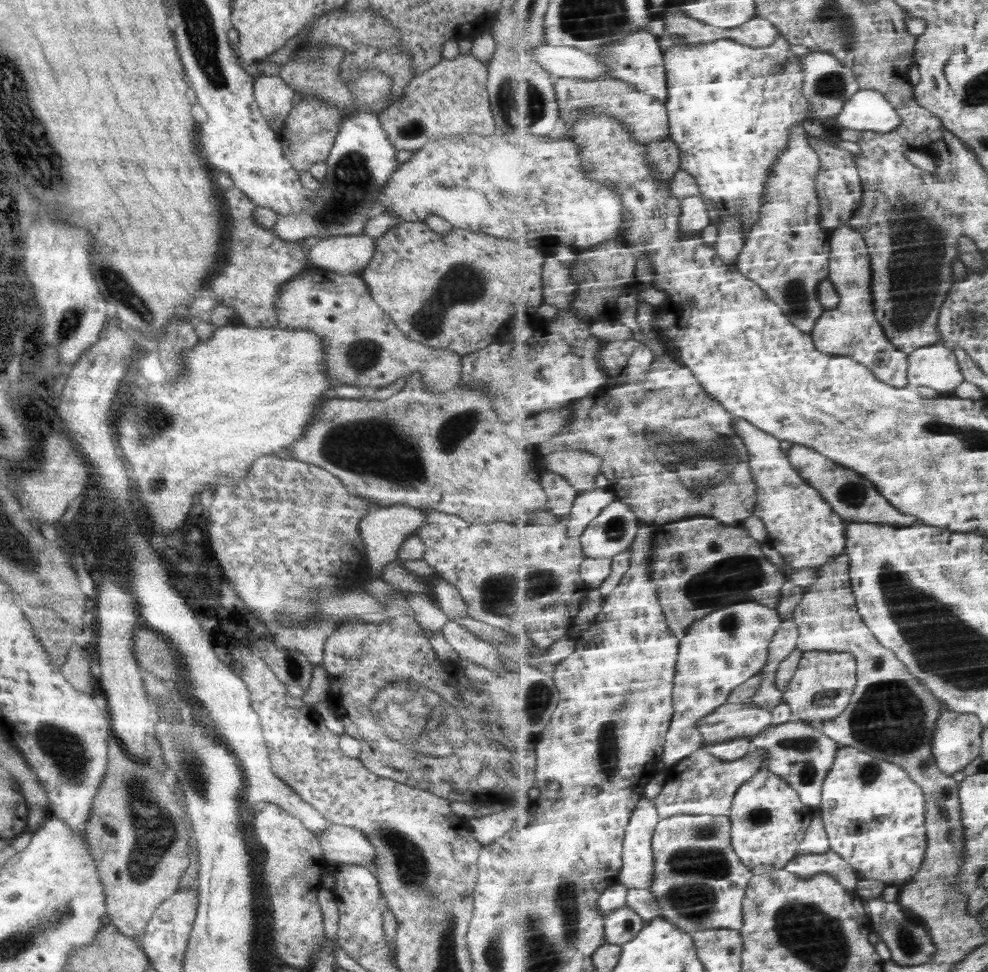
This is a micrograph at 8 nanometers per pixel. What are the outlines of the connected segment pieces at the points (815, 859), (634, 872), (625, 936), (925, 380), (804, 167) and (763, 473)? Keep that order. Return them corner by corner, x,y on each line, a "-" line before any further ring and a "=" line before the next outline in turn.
832,849
825,853
808,853
797,856
785,868
804,878
812,878
818,874
832,874
854,895
858,895
858,884
864,877
841,854
=
642,798
632,814
624,838
624,868
620,872
619,883
639,889
654,886
656,880
654,838
662,819
655,799
=
622,907
612,911
606,920
606,940
608,943
626,945
632,942
648,925
648,921
632,907
=
943,342
924,346
909,355
909,380
914,387
928,386
941,395
954,395
966,382
958,355
=
805,124
792,125
790,143
766,183
758,224
754,225
736,263
742,275
757,282
768,298
778,302
786,316
807,333
812,333
828,310
820,301
820,286
831,275
834,230
822,226
822,206
816,186
820,170
820,152
811,146
=
744,417
736,419
735,430
745,442
752,461
750,466
754,470
754,480
758,484
758,506
755,515
758,516
768,528
770,543
785,559
789,571
799,571
808,567
822,567
834,558
846,554
848,548
848,520
842,518
834,505
826,501
822,491
808,482
800,471
792,465
792,459
786,449
782,449
782,439
766,432
754,425

